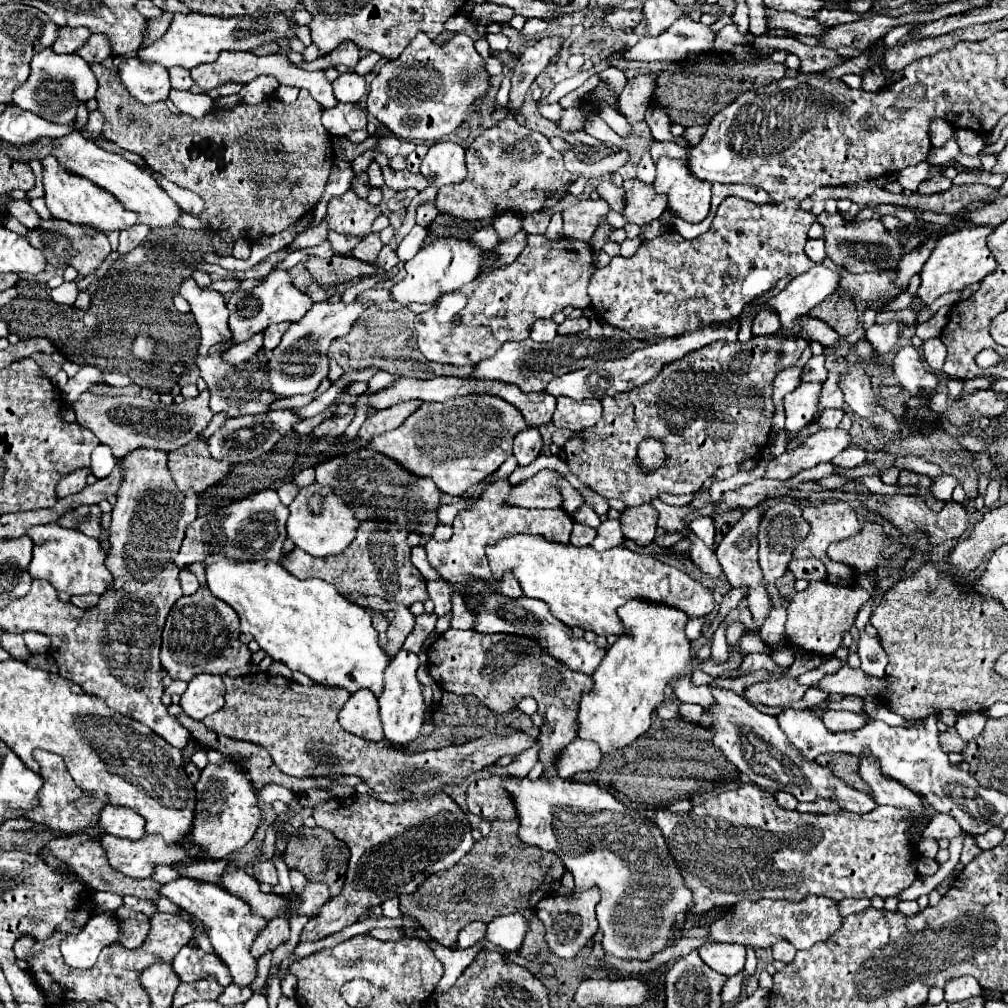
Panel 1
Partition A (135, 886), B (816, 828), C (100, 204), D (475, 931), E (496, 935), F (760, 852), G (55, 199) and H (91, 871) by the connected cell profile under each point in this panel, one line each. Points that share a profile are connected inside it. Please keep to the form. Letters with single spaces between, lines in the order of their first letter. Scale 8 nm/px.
A H
B F
C G
D
E

